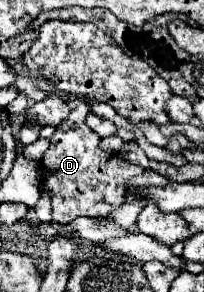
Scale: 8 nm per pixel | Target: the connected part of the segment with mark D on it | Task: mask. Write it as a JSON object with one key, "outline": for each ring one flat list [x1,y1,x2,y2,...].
{"outline":[[68,96,68,118,58,126,50,138,50,148,44,152,42,166,42,190,52,194,52,220,68,224,78,216,108,216,120,208,126,184,132,176,142,174,144,168,128,162,118,152,104,152,100,148,100,136,84,122,88,104,82,98]]}

